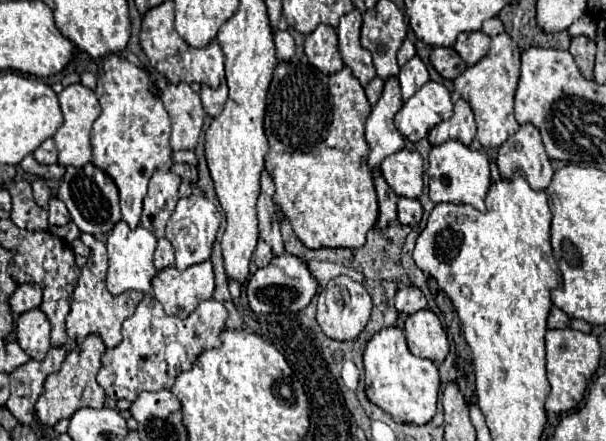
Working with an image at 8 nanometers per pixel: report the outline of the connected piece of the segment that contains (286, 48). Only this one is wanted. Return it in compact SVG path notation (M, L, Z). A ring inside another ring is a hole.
M277 30L275 32L275 48L277 48L277 60L287 62L295 54L293 36L287 30Z

